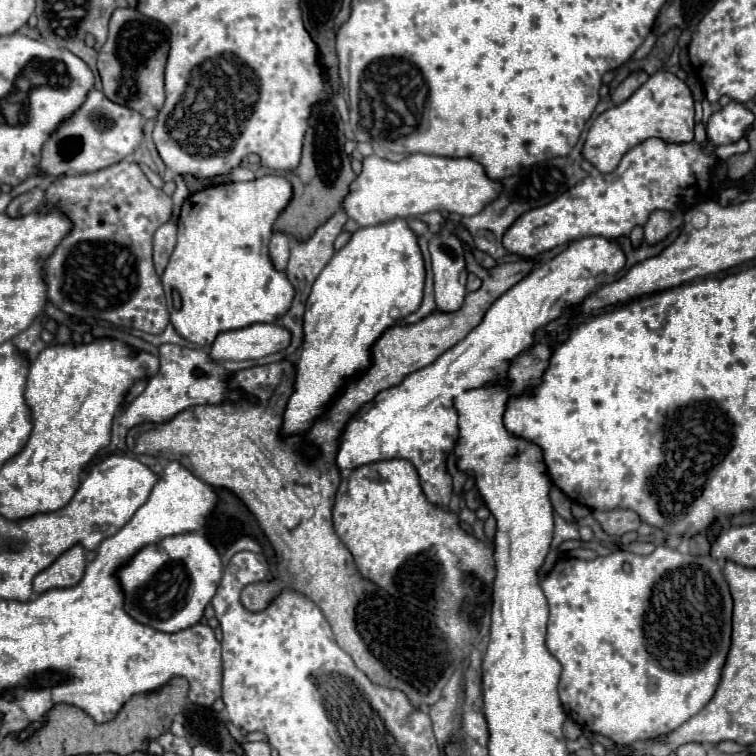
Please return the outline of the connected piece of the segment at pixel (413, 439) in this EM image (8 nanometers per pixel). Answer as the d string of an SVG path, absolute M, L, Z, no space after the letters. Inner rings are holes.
M583 237L573 241L565 251L561 251L555 259L535 267L525 279L521 279L517 285L513 285L507 293L503 293L485 313L483 321L455 347L445 351L435 363L407 375L399 385L381 391L373 401L365 403L345 425L343 435L339 437L339 449L337 449L337 467L339 469L355 469L361 465L369 465L383 459L409 459L421 477L421 487L427 495L427 499L435 505L447 507L453 483L451 475L447 473L447 457L455 449L459 439L459 427L457 427L457 409L453 405L453 399L457 395L457 389L469 391L479 389L485 385L503 385L507 379L507 371L511 361L521 355L525 349L529 349L535 341L537 329L545 327L549 321L561 317L567 309L573 305L579 305L589 293L593 293L597 287L605 283L607 277L619 273L625 267L625 255L621 247L613 241L607 241L605 237Z

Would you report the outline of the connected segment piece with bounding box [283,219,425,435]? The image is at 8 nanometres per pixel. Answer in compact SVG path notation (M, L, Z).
M393 219L391 223L363 227L355 231L349 243L333 255L329 265L319 273L317 281L307 299L305 307L305 339L303 353L297 361L297 381L295 393L289 399L283 417L283 433L285 435L303 435L309 425L313 425L313 417L329 405L329 397L337 393L337 385L341 385L341 377L349 377L349 373L361 373L365 365L369 365L369 349L373 341L389 329L397 319L405 319L409 313L417 311L423 301L425 287L425 263L417 243L417 235L411 231L405 219Z

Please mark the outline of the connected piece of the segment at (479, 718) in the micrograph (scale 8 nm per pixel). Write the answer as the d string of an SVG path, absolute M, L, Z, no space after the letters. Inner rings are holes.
M467 711L463 715L463 729L465 733L475 739L479 745L487 745L489 741L489 729L487 729L487 721L483 717L483 713L477 711Z

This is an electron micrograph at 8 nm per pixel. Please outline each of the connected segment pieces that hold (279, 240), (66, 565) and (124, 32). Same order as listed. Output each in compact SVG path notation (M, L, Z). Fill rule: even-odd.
M273 233L269 241L269 255L273 259L275 269L283 271L289 261L289 235L285 233Z
M81 545L71 547L65 551L51 567L41 571L33 579L33 591L45 593L57 587L73 587L81 581L85 571L85 549Z
M125 7L115 9L109 21L109 39L99 49L99 75L103 81L103 93L121 105L137 109L145 119L157 117L165 103L163 73L169 53L169 29L139 13L137 9Z

